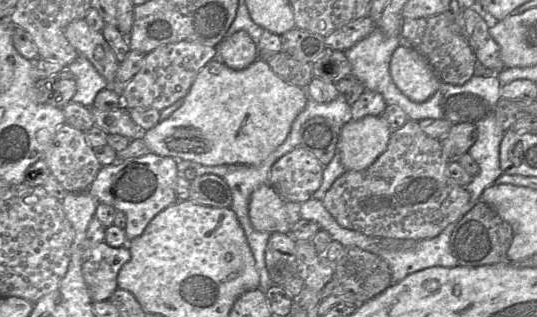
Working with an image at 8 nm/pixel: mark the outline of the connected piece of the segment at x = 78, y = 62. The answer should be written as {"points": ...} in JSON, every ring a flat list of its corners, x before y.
{"points":[[79,55,66,67,73,74,77,85,71,101,91,108,96,95,108,87,107,81,83,55]]}

